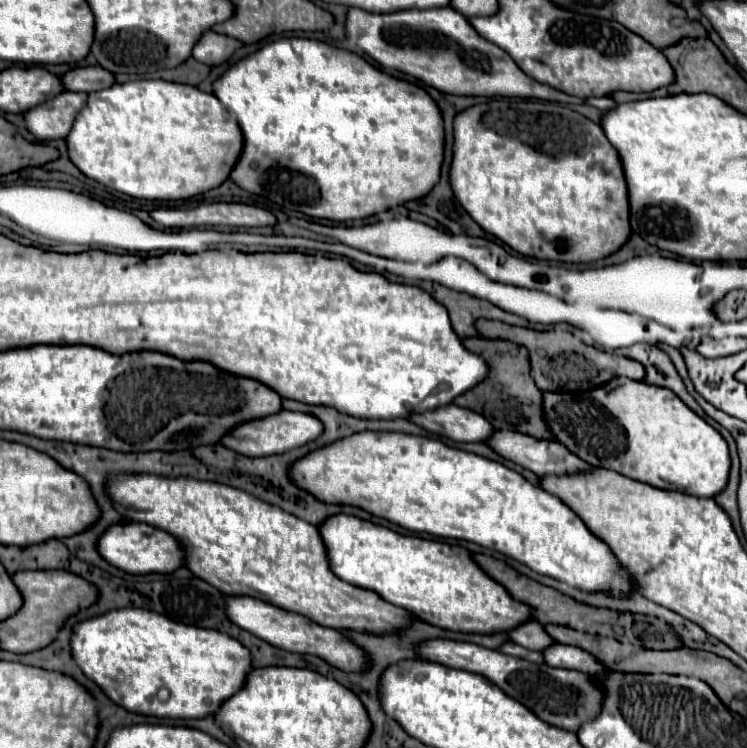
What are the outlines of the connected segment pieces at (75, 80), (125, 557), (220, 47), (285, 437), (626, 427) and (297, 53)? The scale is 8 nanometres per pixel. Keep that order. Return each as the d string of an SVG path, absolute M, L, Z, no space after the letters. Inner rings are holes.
M100 66L74 68L68 74L64 74L64 86L66 90L72 90L72 92L98 92L114 84L116 84L114 74L102 70Z
M116 524L106 530L106 534L98 542L98 552L112 566L130 572L130 574L148 574L148 572L174 572L186 564L182 556L182 548L178 548L178 540L174 536L162 532L162 528L154 528L150 524Z
M206 32L202 36L202 40L194 46L194 58L208 64L208 66L218 66L226 60L230 60L230 56L242 48L242 42L230 38L230 36L222 36L216 32Z
M276 412L274 416L266 416L262 420L250 420L250 424L240 424L230 432L230 436L222 436L222 444L234 452L242 452L244 456L270 456L280 454L298 446L304 446L306 442L318 438L322 434L322 424L310 414L302 412Z
M616 378L584 394L544 392L542 412L554 440L592 466L700 498L714 498L726 488L730 472L726 440L666 388Z
M284 38L276 40L262 50L246 56L244 60L236 62L230 66L230 70L214 82L214 94L216 98L226 104L230 112L236 114L238 124L244 134L244 152L236 164L236 168L230 174L230 180L234 180L240 188L260 194L270 198L272 202L286 206L290 210L298 210L306 216L320 218L320 220L334 220L334 222L344 222L344 220L356 220L356 218L368 218L380 212L386 212L398 204L418 200L426 196L440 180L440 168L444 160L444 118L442 110L434 102L434 98L420 86L394 78L378 68L374 68L370 62L366 62L362 56L334 48L326 42L318 40L308 40L308 38Z

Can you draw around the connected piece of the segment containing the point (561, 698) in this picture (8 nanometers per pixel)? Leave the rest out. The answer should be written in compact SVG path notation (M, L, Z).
M430 640L418 646L422 658L438 664L446 664L450 668L462 668L480 676L486 676L490 682L498 684L508 696L530 708L540 720L550 726L558 726L570 732L578 732L578 728L588 722L590 718L598 716L602 710L602 688L590 680L588 674L566 670L566 668L552 668L548 664L534 664L528 660L520 660L498 650L482 648L470 642L452 642L452 640Z

